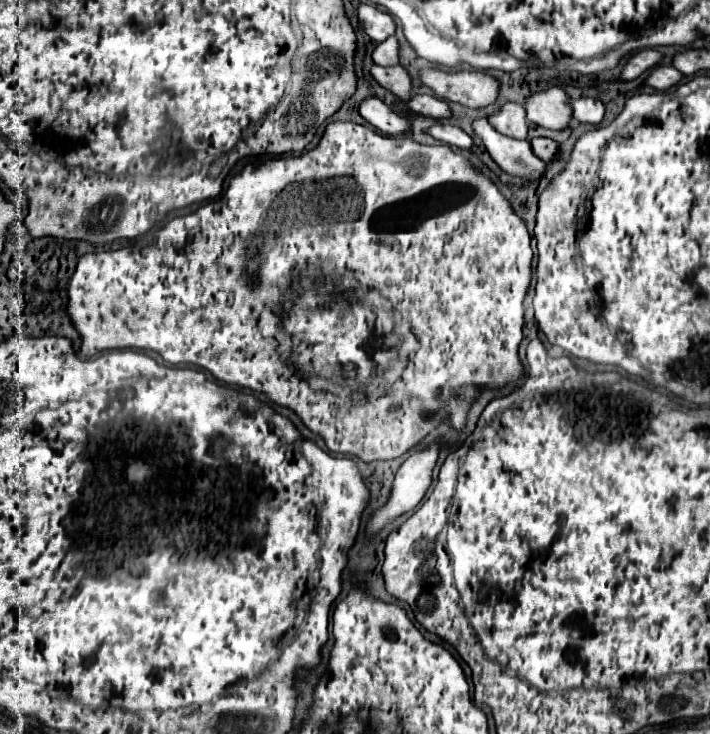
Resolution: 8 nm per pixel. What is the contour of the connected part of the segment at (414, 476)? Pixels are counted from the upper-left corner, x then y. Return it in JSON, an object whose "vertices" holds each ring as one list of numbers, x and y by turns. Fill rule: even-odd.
{"vertices":[[434,440,426,450,420,450,406,458,406,462,400,466,396,474,390,500,386,502,384,508,374,512,368,534,378,532,390,520,412,510,424,498,432,482,432,470,438,460,438,452,440,452,440,440]]}

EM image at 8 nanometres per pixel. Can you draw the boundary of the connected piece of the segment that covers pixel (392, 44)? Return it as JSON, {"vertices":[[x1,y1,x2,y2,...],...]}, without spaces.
{"vertices":[[392,36,392,38,388,38,376,46,372,58,378,66,396,66,398,64,398,50,400,50,400,44]]}

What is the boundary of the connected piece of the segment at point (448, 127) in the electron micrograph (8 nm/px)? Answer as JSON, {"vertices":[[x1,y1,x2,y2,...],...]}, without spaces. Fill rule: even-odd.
{"vertices":[[442,124,442,126,432,126,428,130,436,140,448,144,448,146,456,146,456,148,462,148,462,150,472,150,474,146,474,140,460,128,452,126,452,124]]}

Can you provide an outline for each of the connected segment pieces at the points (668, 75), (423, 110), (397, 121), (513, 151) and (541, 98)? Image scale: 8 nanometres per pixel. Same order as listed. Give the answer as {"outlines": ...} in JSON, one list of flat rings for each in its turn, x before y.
{"outlines":[[[656,66,650,76,648,76,648,84,656,90,670,90,672,86,676,86,682,80,682,72,676,70,674,66]],[[414,96,410,102,408,102,408,108,414,110,416,114,422,114,422,116,428,116,428,118,436,118,436,120,448,120,452,116,452,110,448,106,446,100,442,98,436,98,436,96]],[[366,98,360,104,360,114,382,134,386,136,402,136,410,132,410,120,404,116,398,116,390,106,386,106,378,98]],[[476,120,474,132,484,140,488,154,506,174,522,178,524,182,536,182,546,174,546,164,532,152,530,142,502,136,488,126,488,120]],[[558,86,532,94,526,102,526,114,530,122,550,130,566,130,574,120,570,98]]]}

